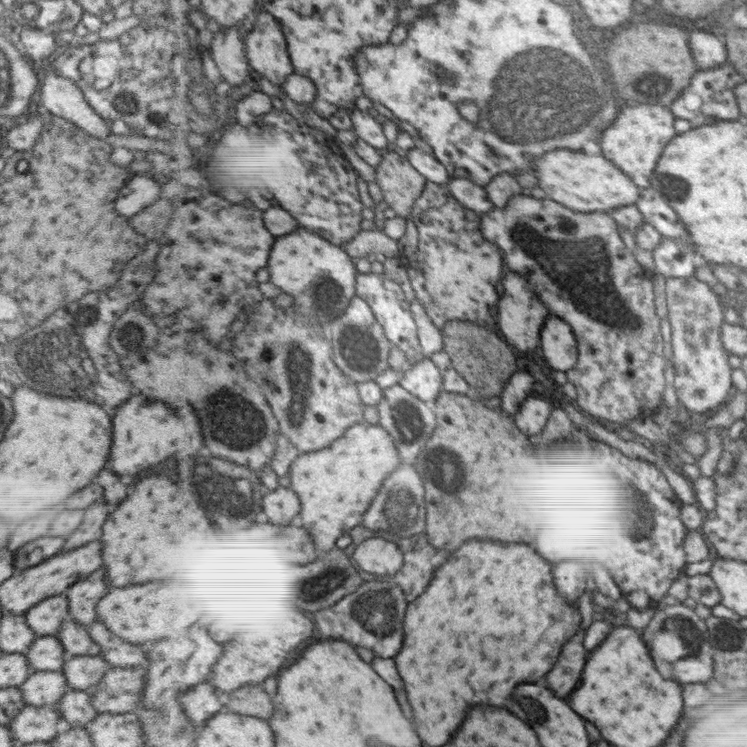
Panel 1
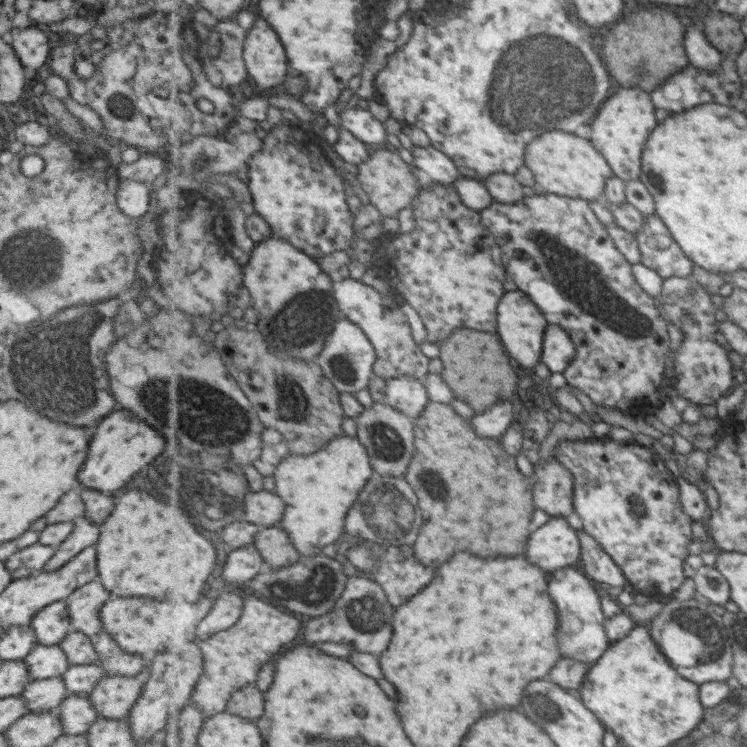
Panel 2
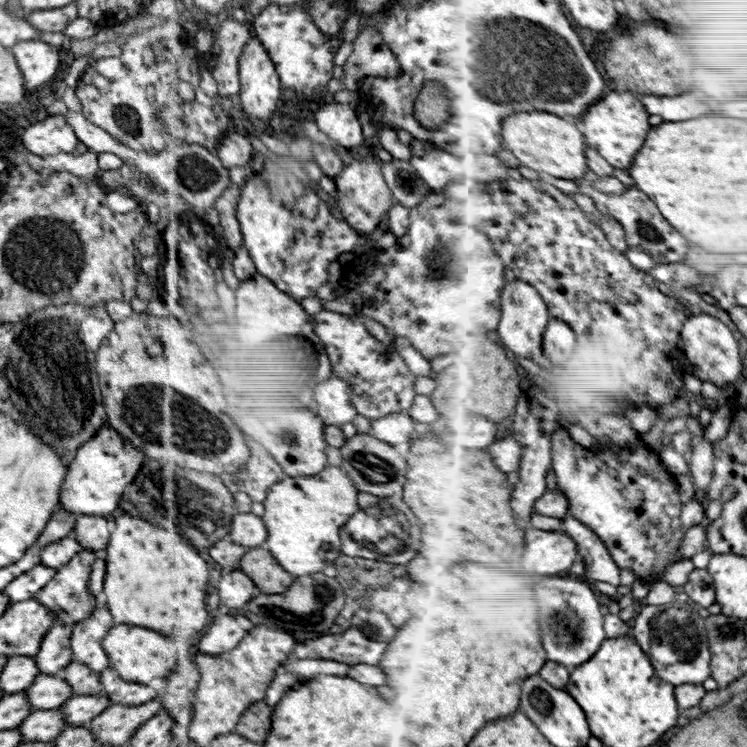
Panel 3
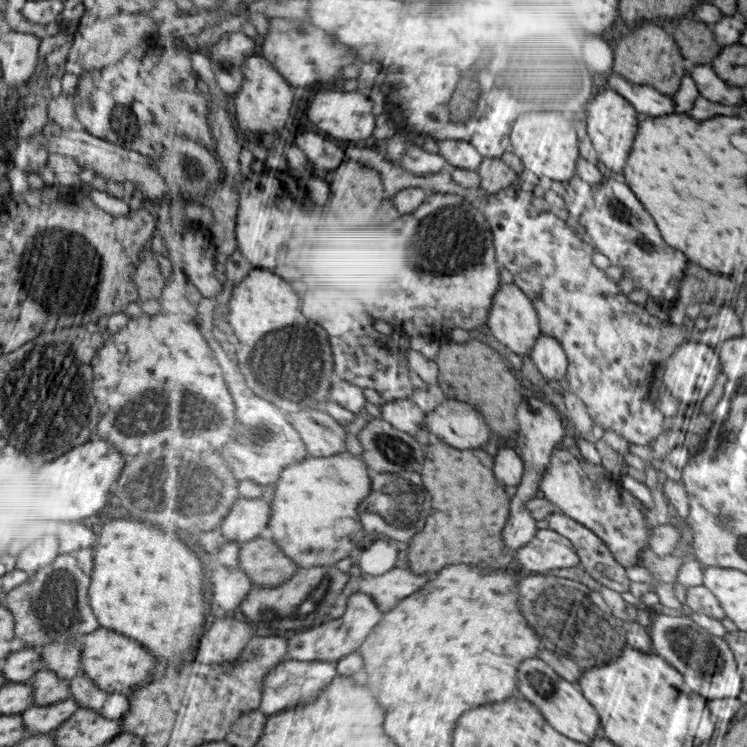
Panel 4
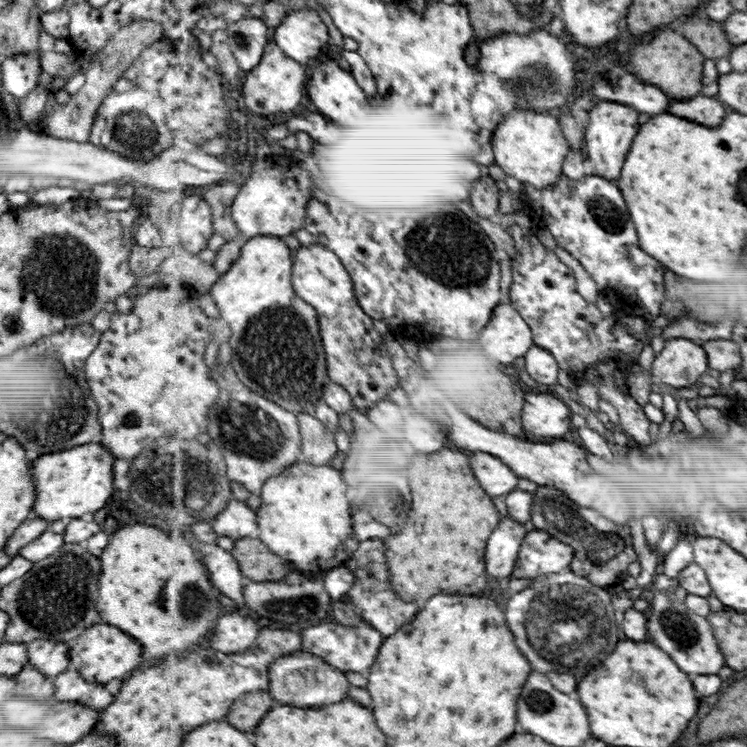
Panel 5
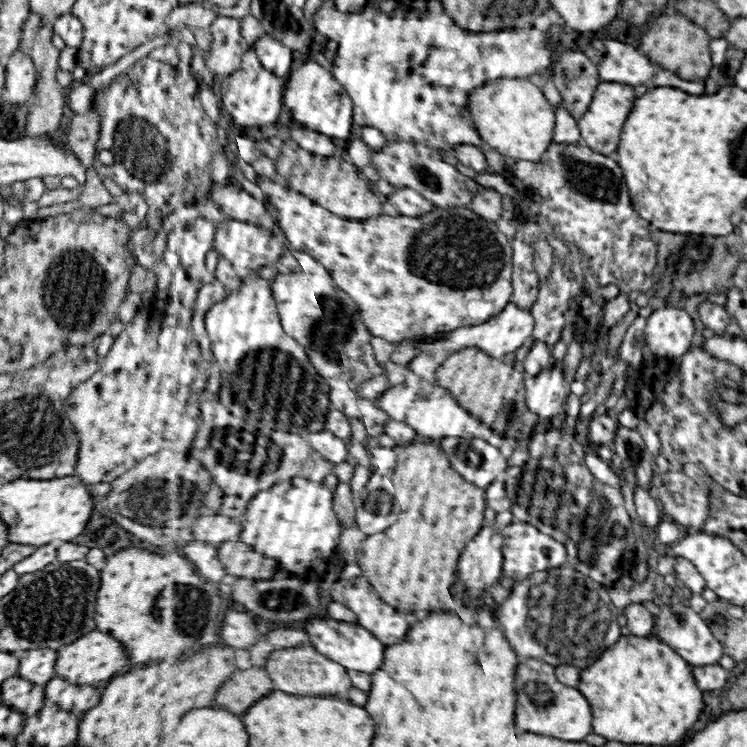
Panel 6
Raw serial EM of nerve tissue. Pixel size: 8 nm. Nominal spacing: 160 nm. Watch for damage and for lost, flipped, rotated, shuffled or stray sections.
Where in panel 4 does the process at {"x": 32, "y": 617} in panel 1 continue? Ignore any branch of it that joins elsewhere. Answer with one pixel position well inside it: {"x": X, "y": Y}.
{"x": 20, "y": 667}

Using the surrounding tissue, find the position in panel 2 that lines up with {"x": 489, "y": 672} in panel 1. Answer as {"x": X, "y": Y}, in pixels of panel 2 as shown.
{"x": 500, "y": 668}

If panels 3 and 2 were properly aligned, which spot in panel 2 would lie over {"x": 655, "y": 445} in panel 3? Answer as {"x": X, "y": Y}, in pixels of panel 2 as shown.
{"x": 638, "y": 447}

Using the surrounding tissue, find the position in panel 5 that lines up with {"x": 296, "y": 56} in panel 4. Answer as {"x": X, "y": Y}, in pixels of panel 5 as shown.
{"x": 306, "y": 35}

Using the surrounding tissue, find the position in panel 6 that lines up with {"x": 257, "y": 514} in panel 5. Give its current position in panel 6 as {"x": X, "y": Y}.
{"x": 256, "y": 519}

